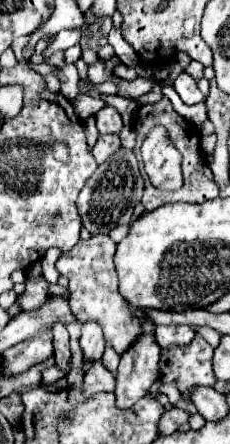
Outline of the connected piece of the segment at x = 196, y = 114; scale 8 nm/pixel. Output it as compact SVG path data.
M163 87L163 95L169 97L169 101L173 103L173 109L175 109L181 117L189 119L193 125L199 125L199 123L207 121L207 109L205 109L203 103L197 103L197 105L193 105L193 107L187 107L187 105L181 101L181 97L177 95L177 91L175 91L173 87Z

